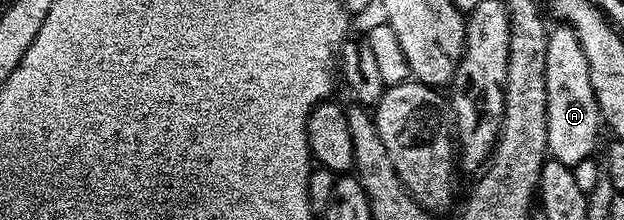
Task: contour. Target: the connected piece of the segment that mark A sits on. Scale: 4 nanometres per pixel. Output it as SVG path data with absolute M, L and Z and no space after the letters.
M566 25L552 26L547 32L545 89L547 90L547 149L550 158L561 161L573 169L581 161L592 158L596 154L595 146L599 143L601 116L597 97L593 93L593 81L589 81L589 61L585 61L585 49L581 49L581 41L575 30Z

